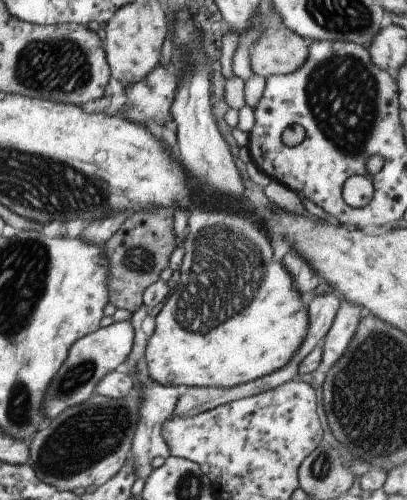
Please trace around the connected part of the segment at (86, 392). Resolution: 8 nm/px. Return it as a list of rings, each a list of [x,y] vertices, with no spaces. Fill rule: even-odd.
[[[130,320],[116,322],[107,327],[100,327],[93,333],[79,338],[70,346],[68,358],[62,364],[62,368],[54,374],[46,394],[44,394],[44,416],[46,422],[62,414],[67,408],[82,404],[89,400],[96,390],[98,383],[110,372],[122,369],[128,354],[132,350],[136,332],[132,328]]]

